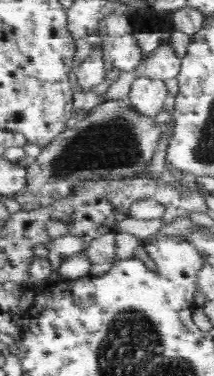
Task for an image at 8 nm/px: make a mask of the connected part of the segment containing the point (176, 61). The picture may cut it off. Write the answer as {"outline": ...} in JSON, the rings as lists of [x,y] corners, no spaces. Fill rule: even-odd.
{"outline":[[[164,37],[161,44],[136,69],[121,72],[121,74],[134,78],[152,78],[164,82],[168,79],[177,79],[180,70],[181,59]]]}

